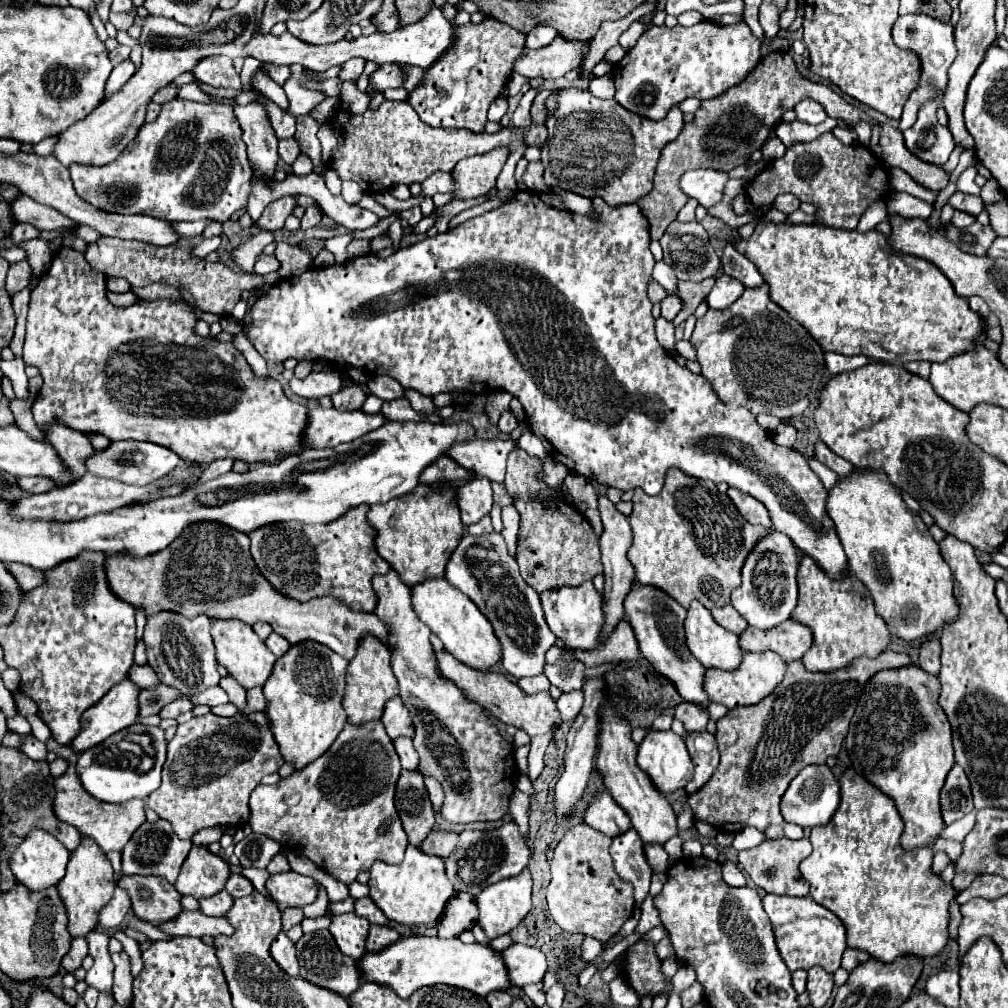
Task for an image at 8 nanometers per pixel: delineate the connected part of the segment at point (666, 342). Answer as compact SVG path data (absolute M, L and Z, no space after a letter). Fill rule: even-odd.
M664 318L656 320L656 338L660 342L660 346L668 352L674 352L676 346L676 338L674 338L674 326L672 322L666 322Z

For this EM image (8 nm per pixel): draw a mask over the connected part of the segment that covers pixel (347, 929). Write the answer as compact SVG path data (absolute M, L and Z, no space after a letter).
M350 912L350 914L334 916L328 930L334 936L340 952L358 960L366 948L368 926L370 924L366 922L366 918L358 918L354 912Z

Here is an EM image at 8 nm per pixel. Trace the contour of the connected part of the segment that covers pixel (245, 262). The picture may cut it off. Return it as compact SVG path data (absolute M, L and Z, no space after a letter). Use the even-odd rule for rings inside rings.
M256 232L250 240L232 248L232 262L244 272L254 272L256 258L262 254L266 244L270 242L274 242L272 232Z

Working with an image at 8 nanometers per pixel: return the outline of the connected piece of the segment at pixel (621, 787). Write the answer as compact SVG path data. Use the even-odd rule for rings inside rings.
M604 700L604 704L602 704L600 726L602 726L602 730L598 736L600 742L598 742L596 764L598 764L598 770L602 770L602 776L606 776L606 786L608 786L610 796L618 802L618 806L622 806L628 812L628 816L632 818L634 830L640 834L640 838L646 844L652 844L652 842L664 844L668 838L678 834L674 810L668 804L668 800L654 788L652 780L638 768L638 764L636 764L638 746L630 738L630 726L628 726L628 722L620 720L616 716L616 712L608 704L608 700Z

